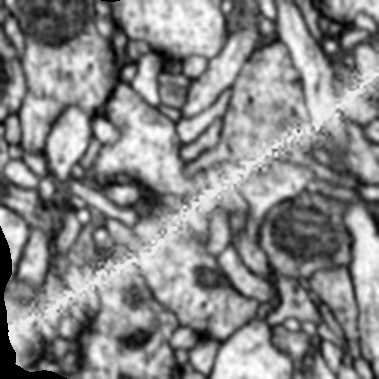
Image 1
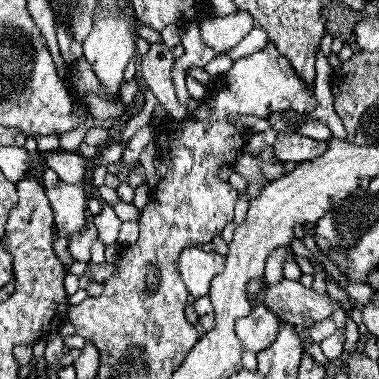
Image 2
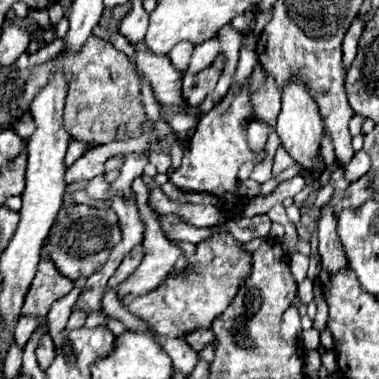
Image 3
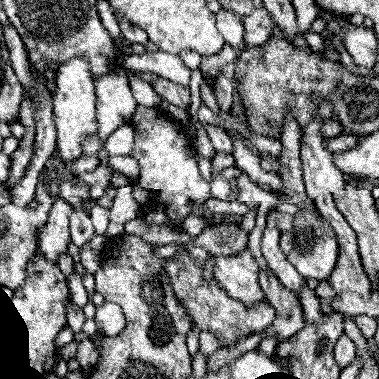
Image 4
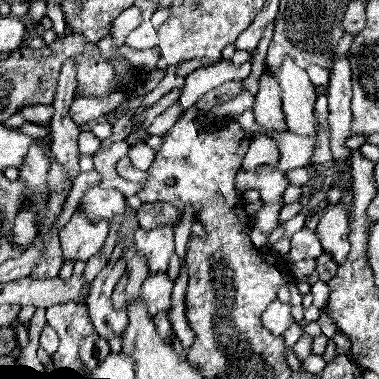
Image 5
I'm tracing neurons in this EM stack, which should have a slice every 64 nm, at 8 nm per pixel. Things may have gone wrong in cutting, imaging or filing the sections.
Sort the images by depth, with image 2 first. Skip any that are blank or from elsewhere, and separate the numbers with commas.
2, 5, 4, 3, 1

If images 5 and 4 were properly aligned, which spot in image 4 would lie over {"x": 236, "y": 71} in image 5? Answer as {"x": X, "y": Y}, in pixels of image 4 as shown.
{"x": 147, "y": 63}

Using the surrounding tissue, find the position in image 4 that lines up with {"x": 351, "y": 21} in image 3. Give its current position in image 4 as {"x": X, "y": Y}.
{"x": 8, "y": 16}

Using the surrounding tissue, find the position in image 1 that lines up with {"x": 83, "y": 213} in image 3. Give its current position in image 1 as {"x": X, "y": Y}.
{"x": 304, "y": 207}

